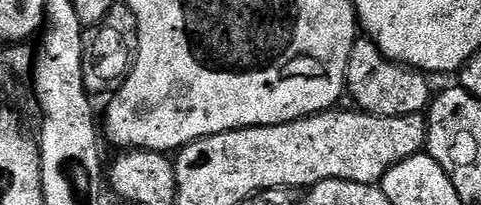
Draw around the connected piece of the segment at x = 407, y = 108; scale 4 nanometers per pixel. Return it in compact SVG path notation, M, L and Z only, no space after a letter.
M359 36L354 39L352 52L348 52L345 93L354 97L353 105L361 113L375 114L385 118L422 114L432 101L431 79L421 70L412 70L400 62L393 62L371 38Z

